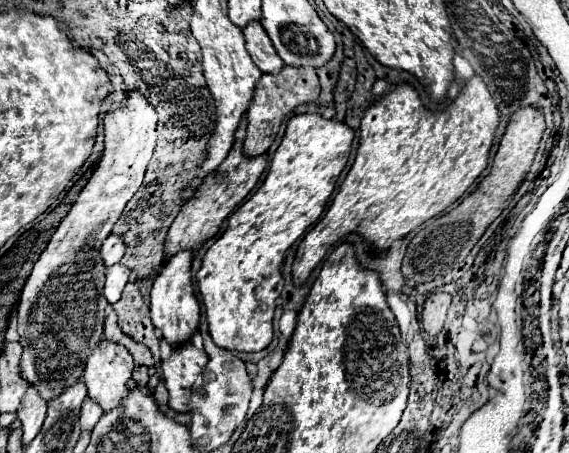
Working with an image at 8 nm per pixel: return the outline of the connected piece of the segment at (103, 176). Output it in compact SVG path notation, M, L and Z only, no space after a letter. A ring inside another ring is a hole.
M131 89L125 93L125 99L117 105L117 109L113 111L107 111L105 113L105 151L103 151L103 157L97 165L97 169L93 171L89 183L83 187L83 191L79 193L77 201L73 203L71 211L67 213L67 217L59 223L57 231L53 233L51 241L47 243L45 251L41 253L41 257L37 259L37 263L33 265L33 271L25 283L25 289L21 293L21 299L19 299L19 307L17 307L17 319L19 319L19 343L23 345L23 357L21 357L21 375L41 393L43 399L51 401L53 397L57 397L57 393L61 393L61 389L65 389L65 385L71 385L73 381L77 381L81 375L83 375L83 369L85 369L85 361L89 357L89 353L97 347L97 343L101 341L101 335L103 335L103 321L105 321L105 307L107 307L107 299L103 297L103 283L105 283L105 265L103 265L103 259L101 259L101 245L103 241L107 239L107 235L111 233L113 225L117 223L117 219L121 217L127 201L135 195L135 191L141 187L143 183L143 177L145 177L145 169L147 169L147 163L151 159L151 153L155 149L155 141L157 141L157 111L155 107L149 103L149 99L139 91L139 89Z

